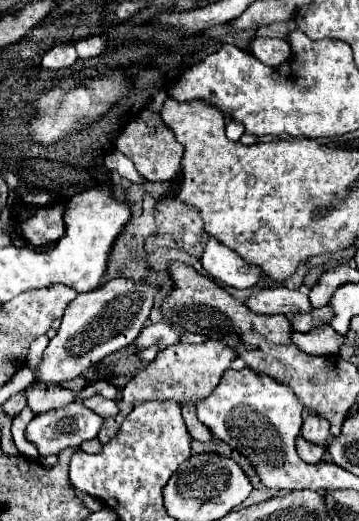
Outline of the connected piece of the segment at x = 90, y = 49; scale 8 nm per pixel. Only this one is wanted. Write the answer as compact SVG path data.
M87 37L87 39L81 39L81 41L77 41L75 43L75 49L77 49L77 53L79 53L79 57L81 59L87 59L87 57L95 57L95 55L99 55L103 49L105 49L105 41L101 39L101 37Z

